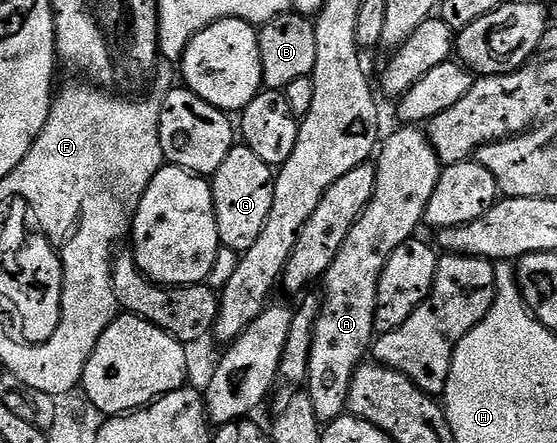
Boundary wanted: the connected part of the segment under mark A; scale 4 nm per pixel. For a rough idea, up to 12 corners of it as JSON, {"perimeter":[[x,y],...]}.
{"perimeter":[[418,125],[384,137],[377,184],[321,279],[305,393],[348,413],[377,337],[377,284],[416,237],[441,163]]}

